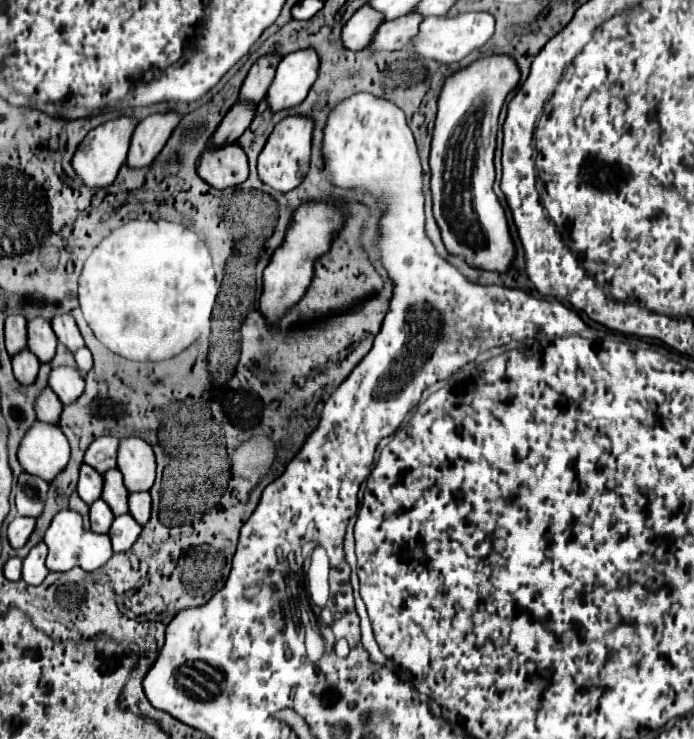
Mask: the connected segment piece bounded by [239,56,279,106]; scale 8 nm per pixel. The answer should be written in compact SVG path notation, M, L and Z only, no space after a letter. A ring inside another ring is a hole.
M261 56L253 68L249 70L241 92L239 92L239 102L251 102L259 106L259 102L265 98L265 92L275 76L275 68L279 64L277 56Z

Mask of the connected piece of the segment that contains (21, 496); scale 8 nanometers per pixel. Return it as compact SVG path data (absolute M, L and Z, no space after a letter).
M21 472L17 480L17 492L15 492L15 504L17 512L21 516L33 516L37 518L43 510L47 494L47 482L39 476L31 476L29 472Z

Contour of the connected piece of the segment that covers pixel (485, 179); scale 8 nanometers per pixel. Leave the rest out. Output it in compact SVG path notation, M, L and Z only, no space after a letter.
M489 56L481 58L467 68L449 76L443 84L439 96L439 112L433 130L431 142L431 194L433 194L433 214L441 228L443 242L449 254L465 258L465 262L473 268L481 270L497 270L503 272L509 268L515 248L511 242L505 210L499 198L493 192L495 182L495 166L493 166L493 152L495 152L495 138L497 138L497 120L501 106L507 94L519 84L519 68L513 58L509 56Z

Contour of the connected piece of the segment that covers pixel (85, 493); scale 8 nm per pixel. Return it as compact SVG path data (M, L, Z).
M81 464L79 482L77 482L77 494L81 496L81 500L85 504L93 504L93 500L101 496L101 488L103 488L103 476L91 466Z

